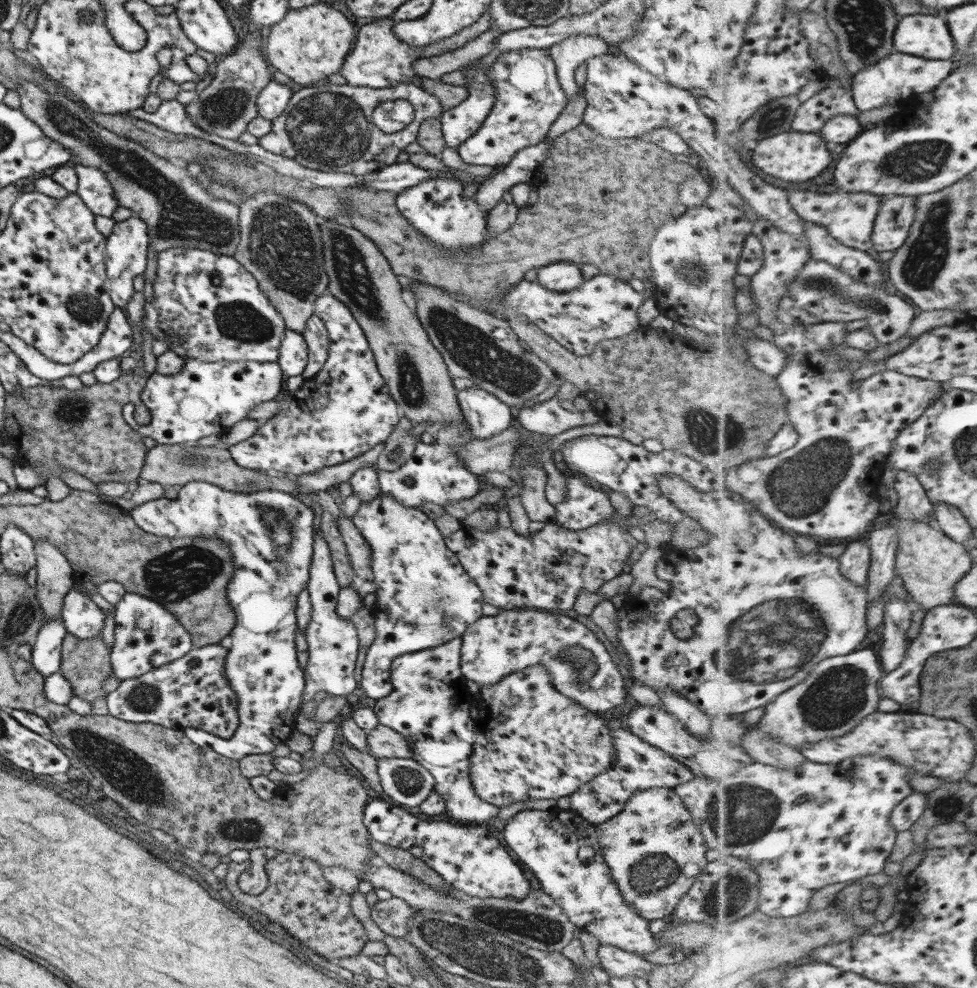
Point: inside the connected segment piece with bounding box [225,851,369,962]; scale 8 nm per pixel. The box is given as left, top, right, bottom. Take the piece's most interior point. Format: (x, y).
(298, 898)

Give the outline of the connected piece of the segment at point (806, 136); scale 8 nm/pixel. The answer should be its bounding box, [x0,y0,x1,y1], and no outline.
[750,131,834,182]

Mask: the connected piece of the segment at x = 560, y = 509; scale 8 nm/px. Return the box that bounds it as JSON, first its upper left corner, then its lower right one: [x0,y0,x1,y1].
[552,468,616,532]

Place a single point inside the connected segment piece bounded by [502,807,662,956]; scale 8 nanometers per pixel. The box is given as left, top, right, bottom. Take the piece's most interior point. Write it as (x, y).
(561, 847)

